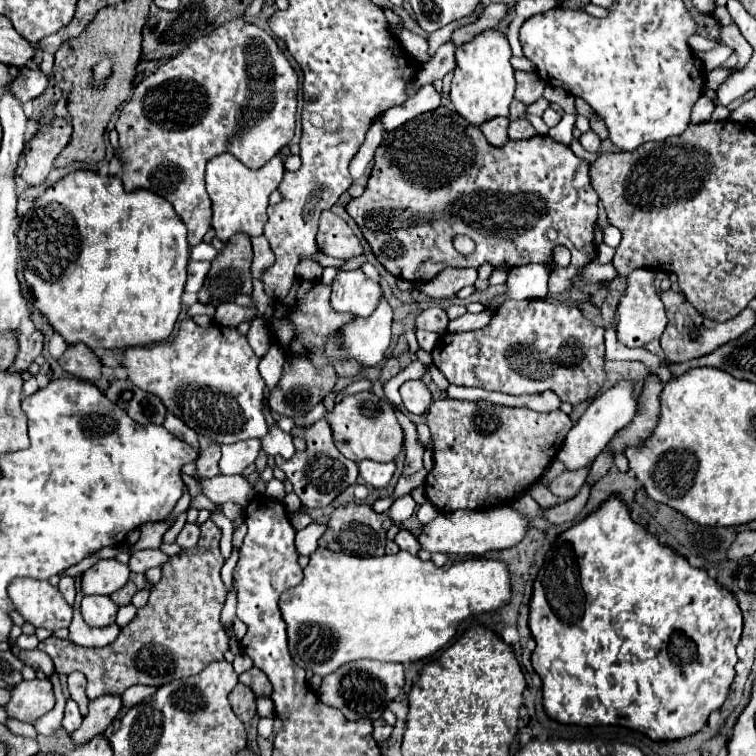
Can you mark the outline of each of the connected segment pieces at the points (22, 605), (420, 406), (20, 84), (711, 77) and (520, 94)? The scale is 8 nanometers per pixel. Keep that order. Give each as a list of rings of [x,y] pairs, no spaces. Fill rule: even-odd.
[[[13,579],[9,585],[9,597],[15,611],[31,625],[45,627],[49,631],[69,627],[73,609],[65,603],[59,589],[39,579]]]
[[[405,381],[401,385],[401,397],[403,407],[415,415],[423,415],[431,405],[431,391],[423,381]]]
[[[23,67],[19,75],[13,79],[9,91],[15,93],[15,97],[19,97],[21,103],[25,103],[39,97],[47,89],[47,85],[49,85],[49,79],[41,73],[41,69]]]
[[[715,69],[715,71],[709,71],[707,77],[705,77],[705,85],[711,87],[711,89],[717,89],[725,81],[725,77],[729,73],[731,73],[731,69]]]
[[[515,71],[515,81],[517,81],[517,89],[515,89],[515,99],[519,99],[525,105],[531,105],[533,101],[537,101],[543,95],[545,89],[545,81],[537,75],[537,73],[525,73],[525,71]]]

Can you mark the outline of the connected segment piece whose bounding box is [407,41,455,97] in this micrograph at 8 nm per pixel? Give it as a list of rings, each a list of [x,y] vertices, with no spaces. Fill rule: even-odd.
[[[447,41],[439,47],[439,55],[435,53],[435,57],[431,57],[431,61],[425,63],[421,67],[421,71],[415,75],[415,79],[411,81],[411,85],[407,89],[407,95],[411,97],[425,83],[433,83],[435,79],[443,79],[453,69],[455,69],[455,45],[453,45],[453,41]]]

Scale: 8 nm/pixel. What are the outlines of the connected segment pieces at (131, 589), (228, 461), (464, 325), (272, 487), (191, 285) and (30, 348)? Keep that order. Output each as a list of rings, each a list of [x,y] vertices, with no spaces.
[[[127,581],[127,585],[123,585],[123,589],[119,589],[119,591],[115,591],[113,595],[111,595],[111,601],[115,603],[115,605],[129,605],[131,603],[131,597],[137,593],[137,587],[135,587],[135,583],[133,581]]]
[[[247,439],[233,445],[223,445],[223,459],[221,459],[221,473],[225,475],[239,475],[245,467],[255,463],[261,451],[259,439]]]
[[[485,309],[485,311],[477,313],[477,315],[465,313],[463,317],[453,319],[453,321],[449,323],[449,333],[459,333],[459,331],[475,331],[475,329],[481,329],[483,325],[487,325],[487,323],[491,321],[493,313],[495,313],[495,311],[491,311],[491,309]]]
[[[273,478],[269,483],[266,483],[265,495],[274,501],[283,502],[286,496],[283,482]]]
[[[189,261],[185,291],[187,293],[197,293],[203,287],[207,271],[209,271],[209,261]]]
[[[35,331],[31,337],[19,333],[19,355],[15,363],[9,367],[9,373],[23,373],[29,369],[29,365],[35,361],[37,355],[43,351],[43,333]]]

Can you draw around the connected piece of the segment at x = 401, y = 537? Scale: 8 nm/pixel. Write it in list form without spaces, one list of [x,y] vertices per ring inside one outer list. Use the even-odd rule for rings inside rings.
[[[401,529],[401,531],[397,533],[395,543],[397,543],[403,551],[409,551],[409,553],[413,553],[413,555],[417,555],[417,551],[419,551],[419,541],[417,541],[417,537],[415,537],[411,531],[407,531],[407,529]]]

